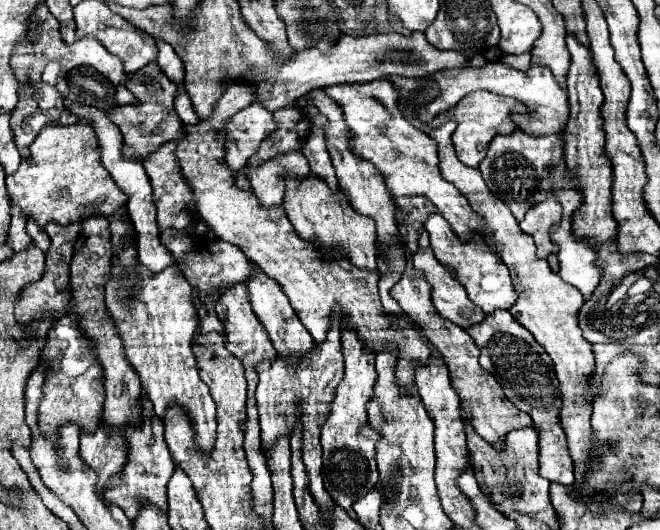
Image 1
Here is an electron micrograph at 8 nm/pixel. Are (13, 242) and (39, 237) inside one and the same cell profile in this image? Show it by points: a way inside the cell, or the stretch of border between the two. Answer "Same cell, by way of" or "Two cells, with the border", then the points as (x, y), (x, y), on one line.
Two cells, with the border (27, 220), (25, 229), (28, 233), (28, 236), (31, 238), (31, 245)

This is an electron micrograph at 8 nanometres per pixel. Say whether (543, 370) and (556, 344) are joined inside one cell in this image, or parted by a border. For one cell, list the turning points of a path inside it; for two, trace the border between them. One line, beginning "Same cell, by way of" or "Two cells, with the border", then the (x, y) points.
Two cells, with the border (508, 310), (526, 330), (532, 333), (536, 342), (546, 350), (548, 356), (552, 359), (563, 402), (560, 420), (567, 438), (566, 444), (569, 446)

